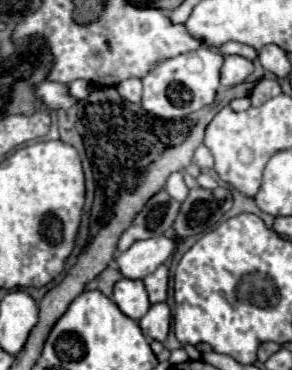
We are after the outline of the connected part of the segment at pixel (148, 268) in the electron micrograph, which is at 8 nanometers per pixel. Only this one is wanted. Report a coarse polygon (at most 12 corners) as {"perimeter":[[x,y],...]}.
{"perimeter":[[166,236],[138,240],[114,262],[124,278],[142,280],[172,256]]}

